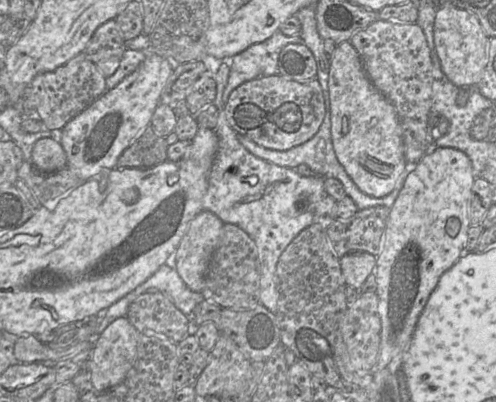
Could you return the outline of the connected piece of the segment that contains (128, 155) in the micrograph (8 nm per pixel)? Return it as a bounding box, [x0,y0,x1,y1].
[115,124,167,169]

